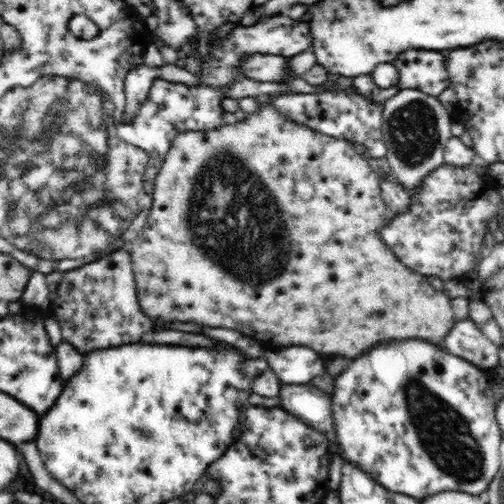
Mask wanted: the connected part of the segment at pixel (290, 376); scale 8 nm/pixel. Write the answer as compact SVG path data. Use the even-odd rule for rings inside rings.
M306 346L268 348L264 357L268 361L270 369L283 384L310 384L312 378L322 376L326 372L322 354L316 353Z

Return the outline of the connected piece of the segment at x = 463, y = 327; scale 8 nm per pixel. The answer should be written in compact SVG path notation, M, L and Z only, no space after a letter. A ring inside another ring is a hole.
M470 318L455 322L454 329L444 340L444 349L448 353L452 353L454 356L458 356L482 370L493 370L499 363L498 347L488 338L485 338L484 334L476 326L476 323Z

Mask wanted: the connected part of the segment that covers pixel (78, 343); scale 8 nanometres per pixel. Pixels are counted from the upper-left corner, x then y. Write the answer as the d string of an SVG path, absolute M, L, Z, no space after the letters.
M126 245L96 262L65 272L51 303L64 341L85 356L94 350L138 343L142 334L155 331L152 319L142 313L138 304L131 256Z

